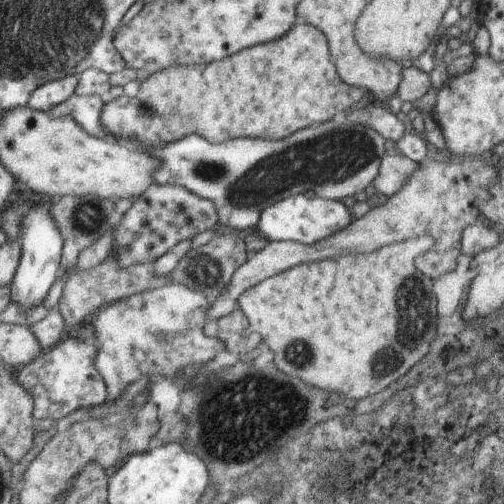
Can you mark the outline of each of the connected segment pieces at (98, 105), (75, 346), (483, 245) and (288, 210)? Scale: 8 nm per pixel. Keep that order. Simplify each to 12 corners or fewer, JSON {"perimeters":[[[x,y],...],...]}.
{"perimeters":[[[78,96],[49,111],[70,116],[88,134],[120,141],[102,126],[105,97]],[[67,336],[17,369],[35,418],[100,406],[97,348]],[[477,219],[462,230],[462,254],[476,256],[500,242],[502,230]],[[294,194],[264,208],[268,241],[314,244],[352,220],[343,202]]]}

